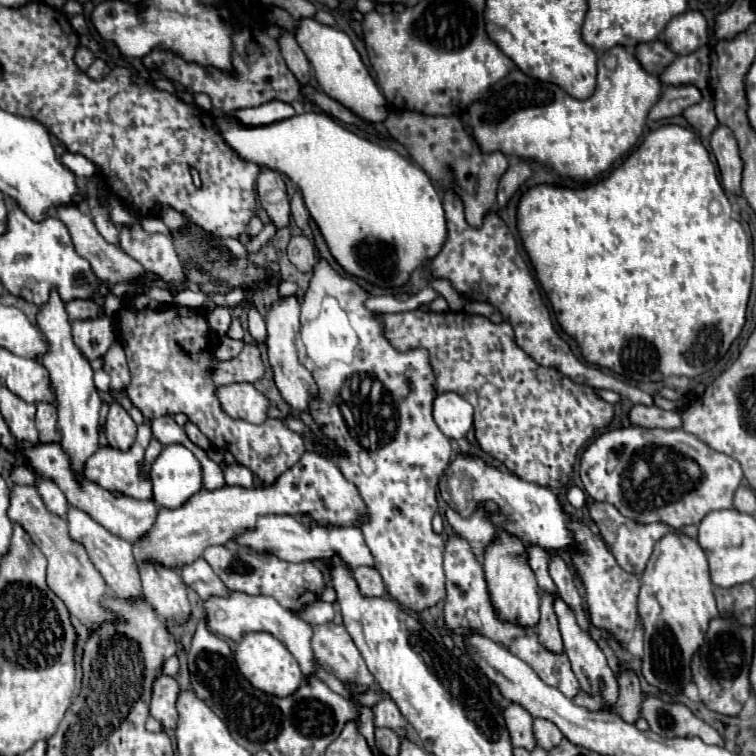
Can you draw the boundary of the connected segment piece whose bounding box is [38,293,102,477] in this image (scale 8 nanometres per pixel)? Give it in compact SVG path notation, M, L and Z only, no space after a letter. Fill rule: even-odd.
M58 293L50 295L50 301L42 307L38 313L38 325L44 329L44 335L48 341L52 341L52 353L48 357L42 357L44 367L50 373L52 379L52 389L56 395L56 407L58 407L58 433L60 433L60 445L66 451L70 459L70 467L76 477L82 477L84 473L84 463L90 455L94 455L100 445L98 445L98 413L100 413L100 397L98 389L94 387L92 381L92 369L90 363L82 357L82 353L76 349L70 337L70 321L64 309L64 301L60 301Z

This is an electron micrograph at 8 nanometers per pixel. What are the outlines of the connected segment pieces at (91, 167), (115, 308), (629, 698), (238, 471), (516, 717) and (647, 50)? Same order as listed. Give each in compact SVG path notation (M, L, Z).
M64 151L62 159L60 159L68 169L72 169L72 173L76 173L76 177L92 177L92 175L98 175L96 173L96 165L92 161L88 161L84 155L80 153L70 153L70 151Z
M108 291L108 295L104 297L104 305L102 307L104 307L104 315L106 317L112 317L112 315L116 315L120 311L122 299L118 295L114 295L112 291Z
M624 671L618 677L620 685L620 697L616 703L616 713L628 721L636 723L640 719L640 709L642 709L642 691L640 691L640 681L632 671Z
M232 463L224 469L225 483L228 485L244 485L244 487L252 487L254 483L254 475L248 467L240 465L240 463Z
M512 703L510 707L504 709L504 717L506 717L510 737L512 737L512 745L532 751L536 747L534 717L516 703Z
M660 39L638 45L634 55L650 75L660 75L674 61L674 53Z

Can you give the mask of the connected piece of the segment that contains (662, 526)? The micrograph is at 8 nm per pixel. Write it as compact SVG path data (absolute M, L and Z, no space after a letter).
M592 501L588 503L588 511L590 511L590 517L592 521L598 525L600 529L600 535L602 539L606 541L610 553L616 557L618 565L628 571L628 573L634 573L634 575L642 575L644 569L646 569L646 563L652 555L652 549L654 545L666 535L666 533L684 533L692 539L696 539L698 535L698 527L696 525L686 525L686 527L680 527L680 529L674 529L666 523L638 523L636 519L630 519L630 517L624 517L614 505L610 503L600 503L600 501Z

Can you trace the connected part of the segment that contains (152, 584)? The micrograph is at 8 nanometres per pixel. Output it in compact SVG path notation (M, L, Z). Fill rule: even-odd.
M152 561L138 563L138 571L144 599L154 607L154 611L168 621L186 621L190 615L190 603L180 573Z

